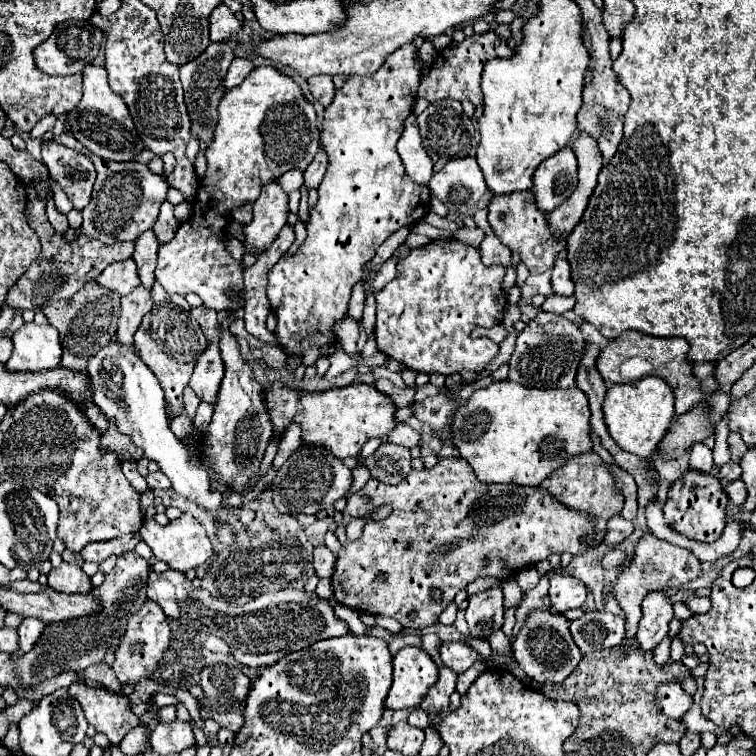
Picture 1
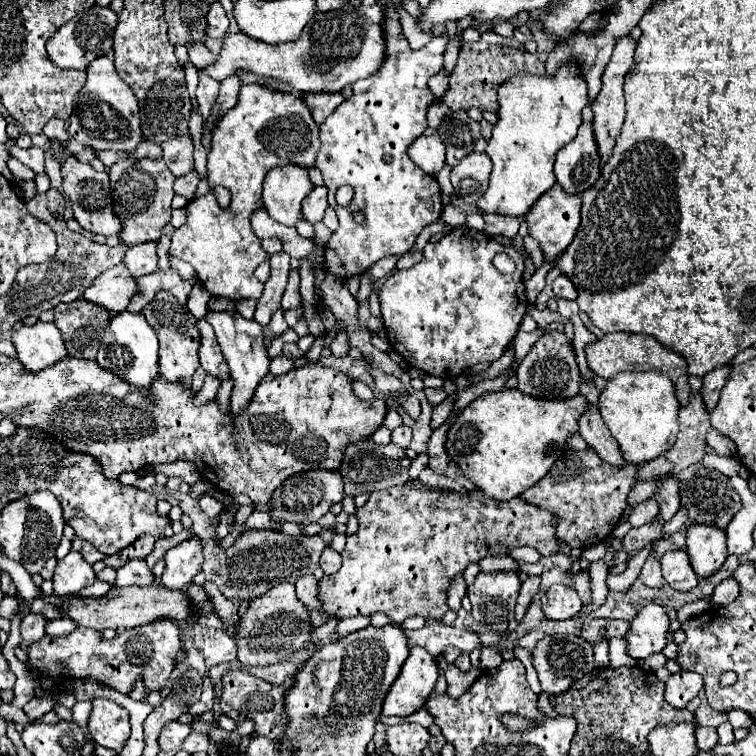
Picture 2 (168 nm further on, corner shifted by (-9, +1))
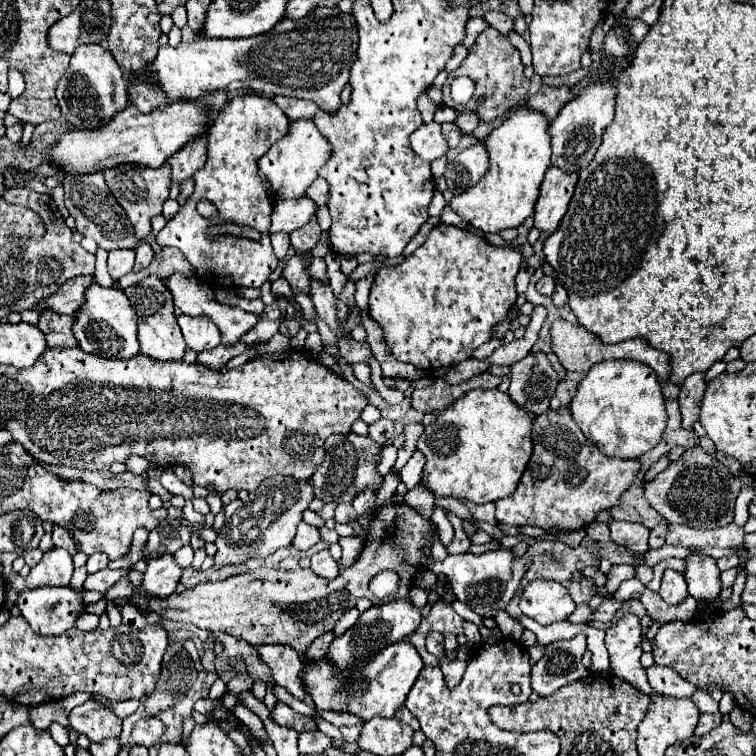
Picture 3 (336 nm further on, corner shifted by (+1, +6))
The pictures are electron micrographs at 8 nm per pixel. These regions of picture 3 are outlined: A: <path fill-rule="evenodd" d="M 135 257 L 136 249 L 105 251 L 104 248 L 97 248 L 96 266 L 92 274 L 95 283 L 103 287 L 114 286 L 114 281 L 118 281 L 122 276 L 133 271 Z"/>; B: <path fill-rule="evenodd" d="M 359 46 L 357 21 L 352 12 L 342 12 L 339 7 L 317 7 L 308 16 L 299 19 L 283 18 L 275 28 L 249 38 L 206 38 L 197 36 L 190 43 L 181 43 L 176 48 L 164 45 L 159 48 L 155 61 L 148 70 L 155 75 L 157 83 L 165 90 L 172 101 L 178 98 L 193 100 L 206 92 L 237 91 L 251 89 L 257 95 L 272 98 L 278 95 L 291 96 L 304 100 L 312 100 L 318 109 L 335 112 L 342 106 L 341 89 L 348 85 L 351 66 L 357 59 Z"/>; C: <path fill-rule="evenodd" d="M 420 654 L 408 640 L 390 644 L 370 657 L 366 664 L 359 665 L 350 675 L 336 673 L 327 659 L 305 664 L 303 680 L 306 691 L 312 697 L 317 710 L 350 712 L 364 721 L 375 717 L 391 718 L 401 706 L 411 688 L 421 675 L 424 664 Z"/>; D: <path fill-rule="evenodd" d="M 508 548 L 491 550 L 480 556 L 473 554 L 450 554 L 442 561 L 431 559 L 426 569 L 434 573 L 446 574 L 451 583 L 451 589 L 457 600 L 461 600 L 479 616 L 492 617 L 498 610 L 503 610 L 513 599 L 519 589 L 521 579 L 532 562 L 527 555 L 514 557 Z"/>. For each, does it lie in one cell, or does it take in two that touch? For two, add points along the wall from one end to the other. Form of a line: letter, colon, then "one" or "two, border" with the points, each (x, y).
A: two, border (108, 251), (106, 259), (107, 271), (113, 281)
B: one
C: one
D: one

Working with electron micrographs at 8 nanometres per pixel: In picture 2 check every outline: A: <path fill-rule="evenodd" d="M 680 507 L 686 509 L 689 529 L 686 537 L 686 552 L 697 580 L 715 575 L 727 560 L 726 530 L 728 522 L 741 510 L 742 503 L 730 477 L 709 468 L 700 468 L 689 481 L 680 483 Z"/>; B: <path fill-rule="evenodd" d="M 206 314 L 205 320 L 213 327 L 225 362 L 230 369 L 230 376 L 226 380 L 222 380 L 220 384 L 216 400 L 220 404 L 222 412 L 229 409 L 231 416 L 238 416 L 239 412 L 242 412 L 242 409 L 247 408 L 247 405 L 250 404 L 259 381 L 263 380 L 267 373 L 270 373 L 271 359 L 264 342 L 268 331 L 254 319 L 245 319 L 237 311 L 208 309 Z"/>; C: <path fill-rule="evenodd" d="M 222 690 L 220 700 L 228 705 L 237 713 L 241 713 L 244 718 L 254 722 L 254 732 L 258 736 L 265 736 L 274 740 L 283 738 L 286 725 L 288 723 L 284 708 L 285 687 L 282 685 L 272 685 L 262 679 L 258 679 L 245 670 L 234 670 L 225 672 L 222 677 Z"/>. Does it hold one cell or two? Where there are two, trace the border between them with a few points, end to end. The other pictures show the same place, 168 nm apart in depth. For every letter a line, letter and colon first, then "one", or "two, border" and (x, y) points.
A: two, border (689, 524), (713, 524), (725, 532)
B: two, border (230, 375), (233, 385), (229, 397), (229, 408)
C: one

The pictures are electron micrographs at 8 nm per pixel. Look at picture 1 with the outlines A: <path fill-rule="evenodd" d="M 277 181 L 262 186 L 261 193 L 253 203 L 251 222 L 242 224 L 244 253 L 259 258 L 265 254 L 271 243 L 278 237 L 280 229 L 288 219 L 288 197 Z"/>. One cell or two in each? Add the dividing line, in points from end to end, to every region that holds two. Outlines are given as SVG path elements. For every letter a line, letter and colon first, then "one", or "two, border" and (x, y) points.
A: one

